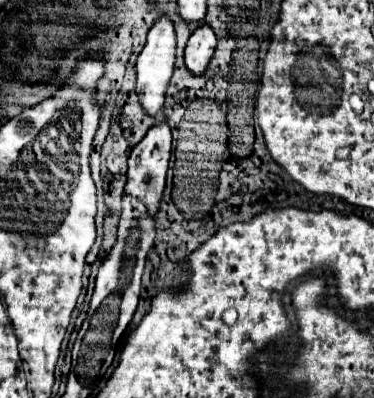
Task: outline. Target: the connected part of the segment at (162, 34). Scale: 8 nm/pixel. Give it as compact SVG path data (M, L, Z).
M159 16L159 20L153 24L153 28L147 34L147 44L141 50L137 58L137 96L141 102L141 108L145 110L147 116L157 116L163 110L165 102L165 90L169 86L169 78L173 74L173 64L175 64L175 30L173 22L167 16Z

